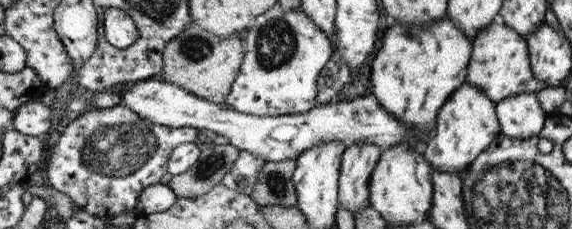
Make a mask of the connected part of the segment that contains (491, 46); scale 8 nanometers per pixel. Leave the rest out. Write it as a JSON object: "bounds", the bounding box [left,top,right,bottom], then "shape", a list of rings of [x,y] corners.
{"bounds":[466,20,551,104],"shape":[[[494,20],[492,26],[486,26],[474,37],[473,59],[470,60],[469,78],[466,81],[482,88],[495,104],[516,94],[538,92],[551,85],[533,74],[528,40],[525,36],[521,36],[502,20]]]}

